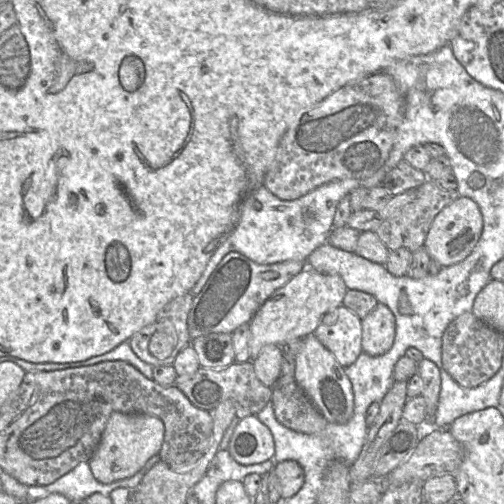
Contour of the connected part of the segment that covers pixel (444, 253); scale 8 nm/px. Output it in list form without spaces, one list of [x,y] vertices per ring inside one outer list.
[[[458,197],[445,207],[434,219],[424,242],[431,259],[442,267],[463,261],[473,251],[483,230],[483,218],[478,205],[466,197]]]

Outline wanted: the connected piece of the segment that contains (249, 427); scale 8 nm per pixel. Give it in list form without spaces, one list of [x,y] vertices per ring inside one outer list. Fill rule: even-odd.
[[[256,415],[239,420],[227,450],[241,465],[253,465],[274,459],[274,439],[270,429]]]

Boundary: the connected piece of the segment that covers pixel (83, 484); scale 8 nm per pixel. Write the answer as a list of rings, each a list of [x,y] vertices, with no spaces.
[[[158,453],[151,457],[143,468],[132,477],[109,484],[99,482],[92,474],[88,462],[82,462],[53,483],[44,486],[29,486],[25,501],[34,501],[52,493],[58,493],[72,502],[83,502],[83,500],[95,493],[109,496],[117,488],[135,490],[142,482],[143,476],[160,461],[159,458]]]

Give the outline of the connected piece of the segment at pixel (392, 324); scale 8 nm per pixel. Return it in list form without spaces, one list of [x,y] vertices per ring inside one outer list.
[[[377,303],[375,308],[361,320],[362,352],[380,356],[390,350],[394,343],[396,322],[391,310]]]

